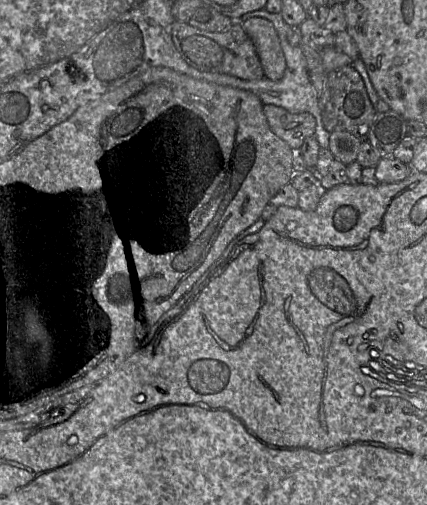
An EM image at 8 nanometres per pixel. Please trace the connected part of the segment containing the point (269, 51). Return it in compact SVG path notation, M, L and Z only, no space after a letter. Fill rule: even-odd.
M250 17L242 20L242 26L254 43L263 68L263 77L281 79L286 69L286 59L273 23L266 18Z

